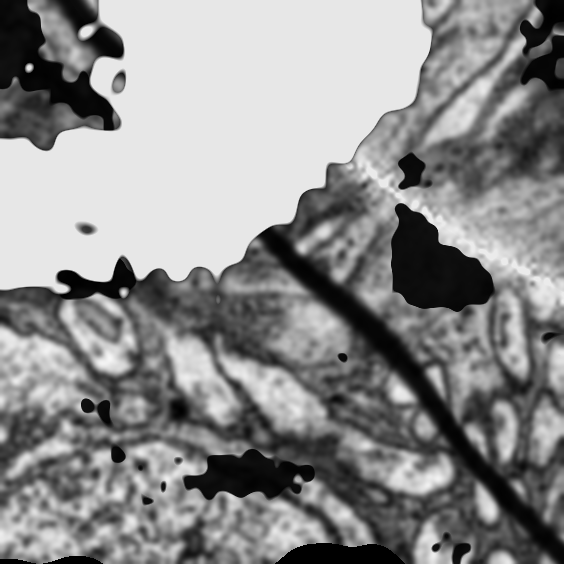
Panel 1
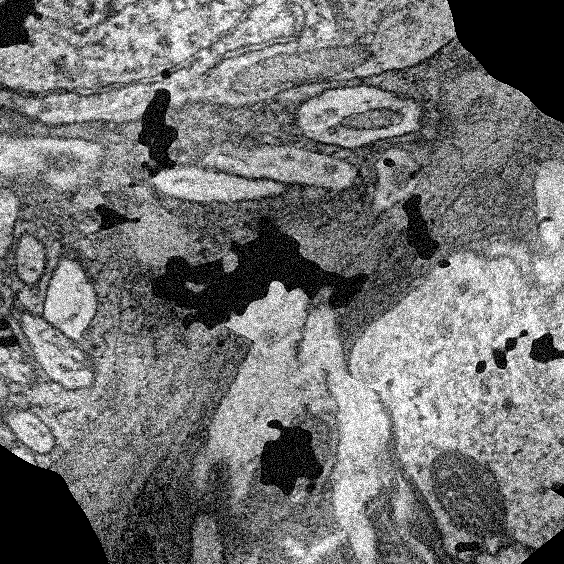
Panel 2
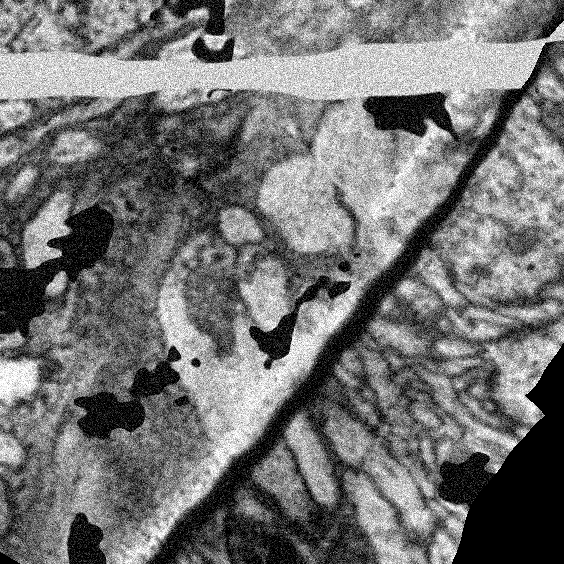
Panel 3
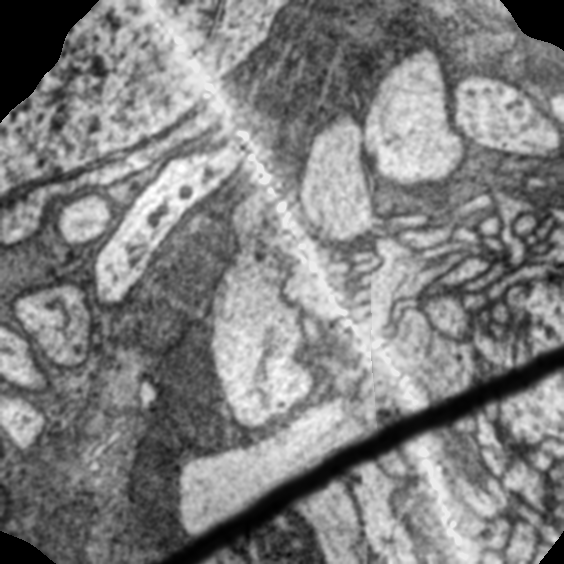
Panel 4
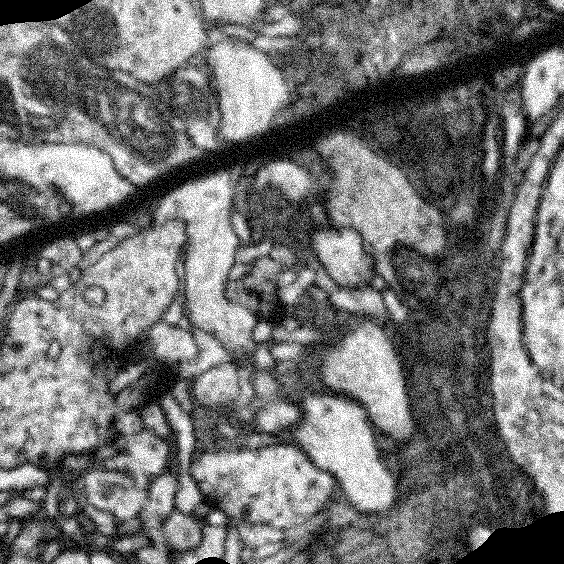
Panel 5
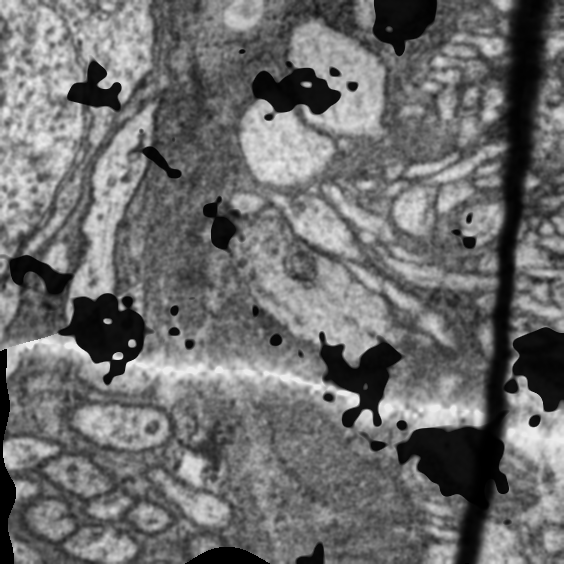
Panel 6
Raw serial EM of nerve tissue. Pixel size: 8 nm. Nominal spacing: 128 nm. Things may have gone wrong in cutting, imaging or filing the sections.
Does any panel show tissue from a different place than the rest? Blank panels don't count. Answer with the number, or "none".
none

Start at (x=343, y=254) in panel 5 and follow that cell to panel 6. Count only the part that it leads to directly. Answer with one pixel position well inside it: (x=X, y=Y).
(x=312, y=218)

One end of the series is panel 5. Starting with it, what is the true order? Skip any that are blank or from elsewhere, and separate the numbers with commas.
5, 4, 6, 3, 1, 2

